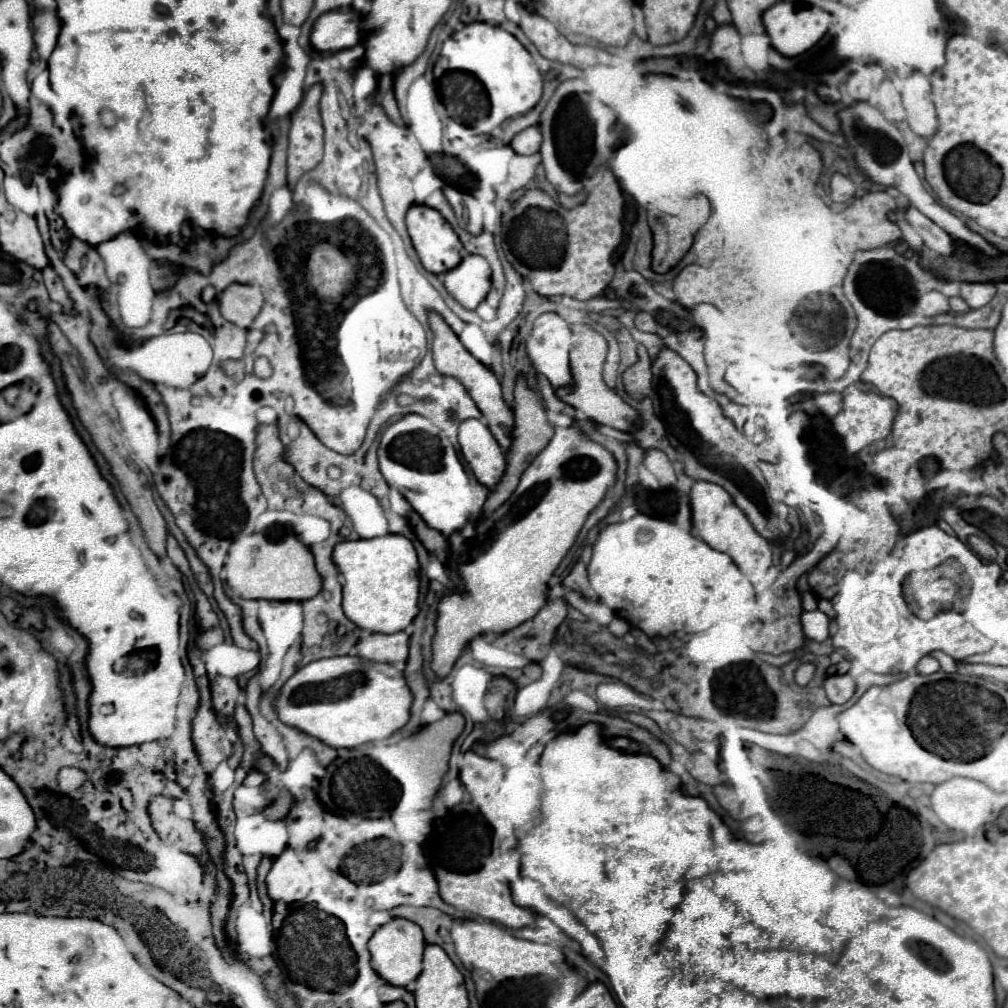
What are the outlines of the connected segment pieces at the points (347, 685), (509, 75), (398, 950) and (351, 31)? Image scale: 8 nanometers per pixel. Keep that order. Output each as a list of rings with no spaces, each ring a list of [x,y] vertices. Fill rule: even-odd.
[[[329,657],[311,661],[303,669],[299,669],[281,689],[281,695],[275,699],[277,715],[283,723],[301,729],[303,733],[317,737],[329,747],[357,747],[369,741],[379,741],[391,737],[395,731],[407,725],[407,717],[411,717],[411,691],[407,688],[403,667],[405,663],[371,663],[361,657]]]
[[[469,23],[443,43],[441,57],[447,69],[467,71],[475,75],[487,91],[489,115],[483,121],[473,121],[475,123],[473,127],[467,127],[467,129],[473,129],[475,135],[491,133],[503,121],[531,111],[541,99],[543,79],[539,69],[533,63],[533,57],[511,33],[507,33],[501,27],[495,27],[489,23]]]
[[[399,917],[381,925],[369,939],[373,969],[391,985],[397,985],[397,987],[405,987],[411,981],[415,981],[415,977],[419,977],[419,969],[423,967],[423,949],[425,949],[425,939],[419,925]]]
[[[331,11],[323,13],[313,25],[311,45],[315,51],[341,51],[357,45],[361,39],[361,13]]]

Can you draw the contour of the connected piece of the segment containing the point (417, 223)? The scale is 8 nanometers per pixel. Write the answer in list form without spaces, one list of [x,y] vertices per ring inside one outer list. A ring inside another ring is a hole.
[[[413,205],[407,211],[407,231],[411,237],[411,243],[421,259],[421,265],[429,271],[429,273],[447,273],[451,269],[455,269],[455,265],[459,265],[461,261],[461,241],[455,235],[455,231],[451,229],[451,225],[439,215],[439,211],[425,207],[425,205]]]

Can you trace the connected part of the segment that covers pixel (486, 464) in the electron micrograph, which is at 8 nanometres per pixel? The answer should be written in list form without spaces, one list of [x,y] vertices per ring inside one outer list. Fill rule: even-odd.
[[[479,419],[463,421],[459,425],[459,445],[479,483],[493,489],[505,473],[507,459],[489,427]]]

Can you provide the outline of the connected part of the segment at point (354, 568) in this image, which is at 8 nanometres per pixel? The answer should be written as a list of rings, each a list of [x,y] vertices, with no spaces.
[[[407,537],[345,541],[335,547],[333,561],[345,577],[343,611],[357,627],[373,633],[397,633],[419,615],[419,559]]]

